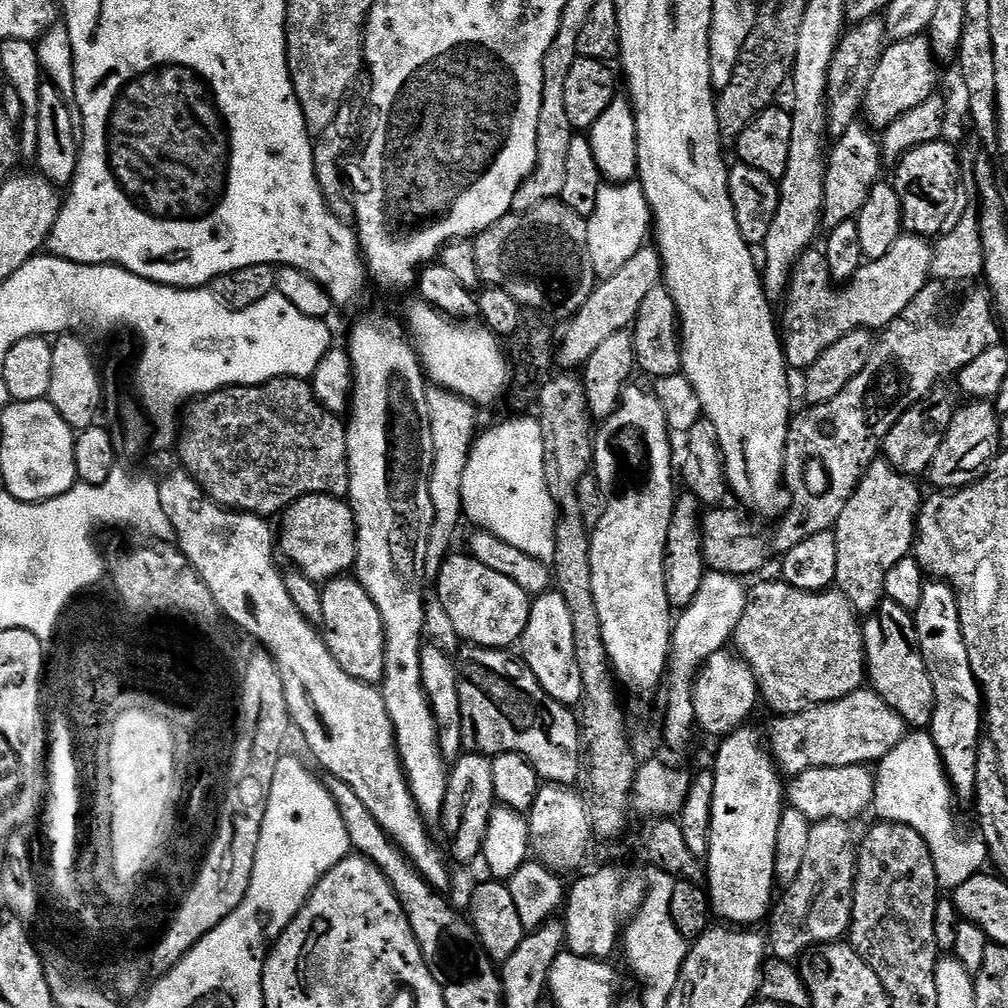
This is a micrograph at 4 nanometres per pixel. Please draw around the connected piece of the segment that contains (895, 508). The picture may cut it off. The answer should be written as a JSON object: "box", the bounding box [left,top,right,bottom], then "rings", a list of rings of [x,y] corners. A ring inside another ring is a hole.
{"box":[834,458,922,614],"rings":[[[878,458],[864,473],[850,502],[846,502],[846,510],[838,514],[838,522],[834,529],[838,546],[835,587],[856,607],[857,613],[871,614],[876,611],[885,599],[886,574],[890,574],[890,570],[894,570],[894,566],[898,566],[898,562],[902,562],[902,558],[906,558],[913,551],[916,542],[916,520],[920,516],[922,503],[920,488],[916,483],[913,477],[898,471],[885,458]]]}

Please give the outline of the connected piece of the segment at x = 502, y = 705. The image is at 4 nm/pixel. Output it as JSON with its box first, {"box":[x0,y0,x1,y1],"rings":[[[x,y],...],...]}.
{"box":[458,646,582,787],"rings":[[[475,646],[461,647],[458,653],[458,702],[462,706],[462,738],[464,739],[464,748],[470,752],[480,752],[484,756],[497,756],[498,754],[522,754],[532,763],[534,770],[538,770],[541,781],[547,782],[549,785],[560,785],[571,787],[579,774],[582,774],[582,741],[580,738],[580,722],[573,709],[566,704],[559,704],[554,698],[550,698],[550,694],[546,694],[546,690],[542,690],[542,686],[538,682],[538,678],[534,678],[534,674],[529,670],[528,665],[523,659],[512,657],[511,651],[502,648],[478,648]]]}

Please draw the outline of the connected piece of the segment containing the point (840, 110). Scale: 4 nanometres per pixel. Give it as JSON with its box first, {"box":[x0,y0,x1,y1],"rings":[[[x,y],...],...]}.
{"box":[828,17,887,140],"rings":[[[872,17],[860,24],[853,25],[845,31],[840,40],[838,50],[828,75],[828,133],[831,139],[837,140],[850,128],[861,115],[865,102],[866,90],[881,61],[884,49],[887,47],[887,28],[883,19]]]}

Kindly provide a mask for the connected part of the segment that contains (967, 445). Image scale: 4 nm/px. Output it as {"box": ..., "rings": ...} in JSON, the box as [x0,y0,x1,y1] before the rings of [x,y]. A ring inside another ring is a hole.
{"box":[926,399,1002,490],"rings":[[[969,399],[965,403],[957,407],[950,422],[950,430],[946,430],[946,438],[942,438],[942,446],[938,446],[938,452],[928,467],[926,476],[932,479],[933,489],[955,490],[976,483],[1001,451],[1002,417],[996,411],[995,403],[987,399]]]}

